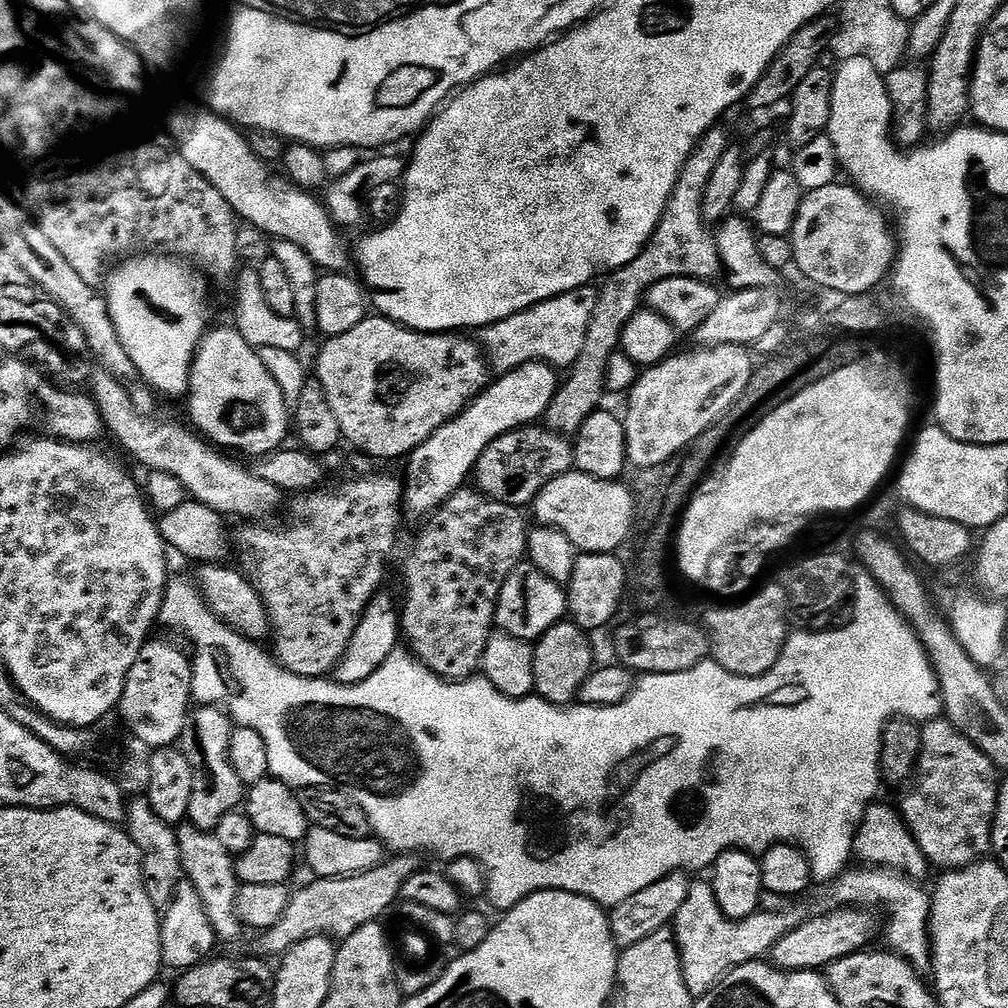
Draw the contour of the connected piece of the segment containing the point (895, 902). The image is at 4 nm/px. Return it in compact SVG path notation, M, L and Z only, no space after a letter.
M856 866L845 870L841 876L831 881L832 896L840 906L867 906L876 910L881 904L888 911L887 947L913 968L924 970L932 959L930 943L930 921L932 918L932 901L921 885L905 875L891 870L888 866Z

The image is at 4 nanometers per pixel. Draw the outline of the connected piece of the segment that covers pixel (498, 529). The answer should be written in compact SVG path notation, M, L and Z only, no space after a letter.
M465 486L459 492L455 492L453 496L444 503L441 508L433 515L427 517L424 529L420 532L410 556L406 560L404 566L404 578L406 580L406 600L401 605L401 633L405 641L409 642L409 649L413 652L421 663L427 665L432 672L436 672L444 679L453 682L463 682L471 679L478 670L481 654L485 652L486 642L489 641L495 627L497 600L500 597L502 586L505 578L509 576L525 559L528 550L528 533L529 525L524 525L525 513L519 508L512 508L508 504L503 504L497 500L484 496L475 487Z

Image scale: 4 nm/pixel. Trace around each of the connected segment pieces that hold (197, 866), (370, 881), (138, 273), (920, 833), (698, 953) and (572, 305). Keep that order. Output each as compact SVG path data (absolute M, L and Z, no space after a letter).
M181 827L178 831L178 850L182 850L182 866L184 875L198 890L202 897L202 906L206 906L206 914L210 918L210 926L214 926L217 941L232 944L242 933L242 925L238 918L238 890L240 881L236 879L236 862L234 857L222 847L222 842L212 832L204 832L201 828Z
M396 854L385 859L374 870L359 872L353 876L313 879L313 884L295 889L292 900L286 906L286 914L274 926L263 929L256 940L256 948L261 957L279 958L286 955L298 942L311 936L330 936L337 941L346 939L354 930L367 924L377 923L388 912L395 900L401 899L400 891L406 886L410 874L421 871L421 857L416 854Z
M144 254L139 258L128 258L111 269L106 281L108 313L114 322L114 330L118 330L122 346L126 346L126 354L130 354L130 362L134 362L137 377L153 393L160 395L161 392L164 396L180 397L187 393L192 377L192 363L200 349L201 340L210 328L208 287L209 281L199 268L183 259L163 254Z
M947 718L929 720L923 725L916 774L909 792L900 800L898 812L933 869L965 868L989 855L1001 786L996 775L998 769L992 760Z
M693 879L688 886L686 902L682 902L682 910L678 910L674 921L674 931L676 933L676 945L682 958L682 974L686 978L686 990L690 990L693 998L705 996L710 990L719 986L720 980L730 974L743 964L749 964L752 960L767 957L774 945L778 943L790 930L794 930L806 918L805 913L800 913L796 908L788 908L785 912L767 912L761 910L752 916L747 916L741 920L731 920L722 914L718 906L718 898L714 898L714 890L707 879Z
M592 286L575 288L561 296L538 302L518 314L510 314L510 318L502 318L497 324L489 324L487 328L479 329L478 340L491 371L503 374L530 362L548 364L557 370L571 369L572 364L578 362L578 354L582 354L582 346L586 346L586 330L590 330L590 318L594 318L596 294L597 289Z

